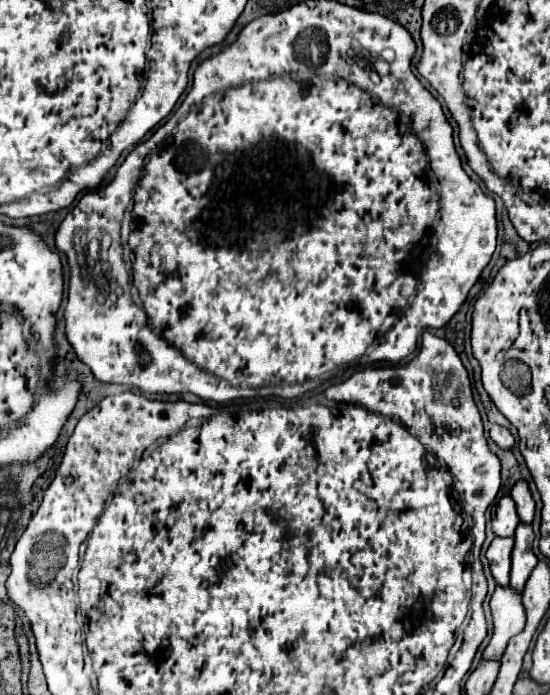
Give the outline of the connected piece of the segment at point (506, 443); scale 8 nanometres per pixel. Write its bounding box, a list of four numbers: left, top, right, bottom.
[490,425,514,449]

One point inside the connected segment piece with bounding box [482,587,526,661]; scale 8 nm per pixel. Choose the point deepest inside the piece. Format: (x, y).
(508, 615)

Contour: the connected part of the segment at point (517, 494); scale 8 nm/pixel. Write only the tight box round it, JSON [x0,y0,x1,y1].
[510,481,534,523]

